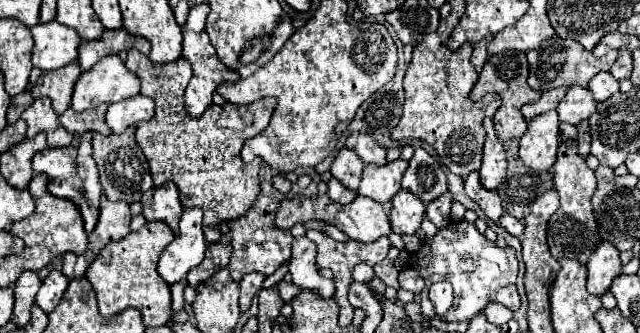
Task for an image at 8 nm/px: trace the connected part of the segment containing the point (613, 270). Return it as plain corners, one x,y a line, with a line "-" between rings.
603,242
587,262
587,292
593,296
603,296
613,278
621,274
619,252
613,244

